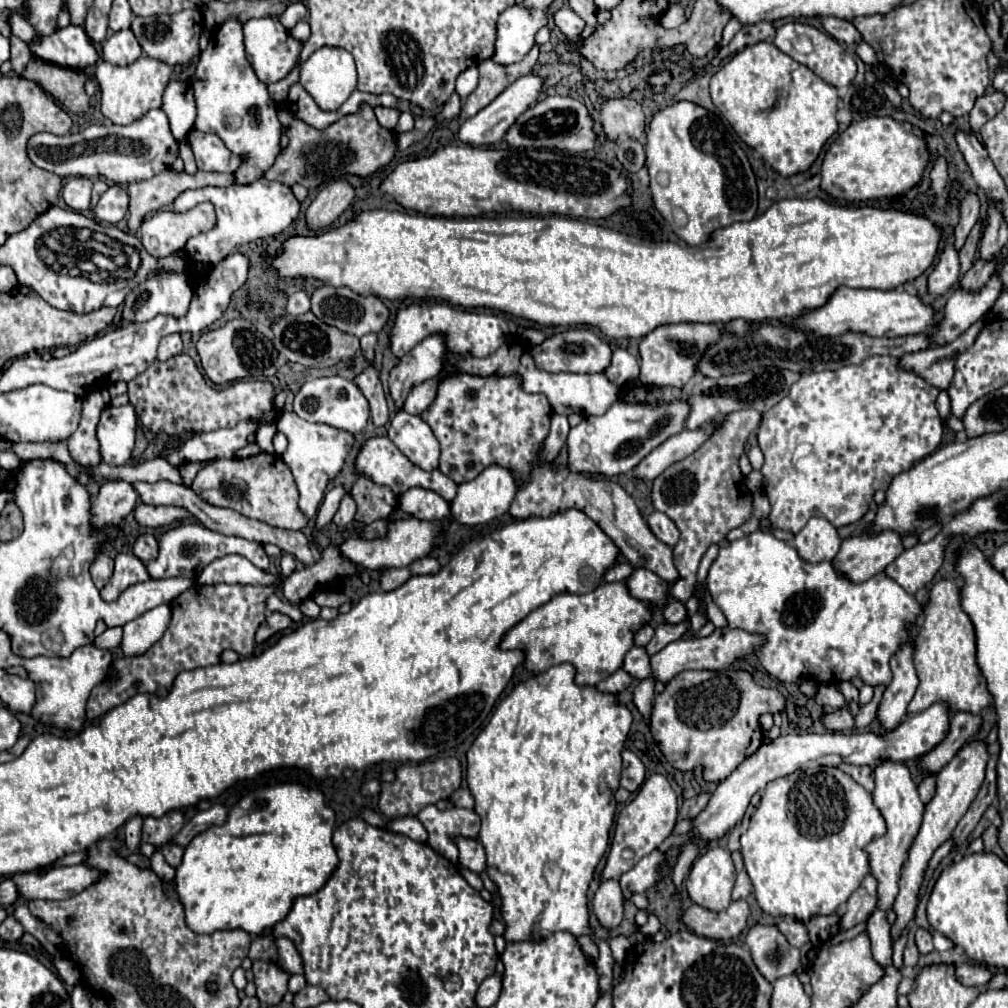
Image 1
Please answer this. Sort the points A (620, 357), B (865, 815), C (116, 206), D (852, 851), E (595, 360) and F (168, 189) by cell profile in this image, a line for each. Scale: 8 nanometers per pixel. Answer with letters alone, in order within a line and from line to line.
A
B D
C
E
F

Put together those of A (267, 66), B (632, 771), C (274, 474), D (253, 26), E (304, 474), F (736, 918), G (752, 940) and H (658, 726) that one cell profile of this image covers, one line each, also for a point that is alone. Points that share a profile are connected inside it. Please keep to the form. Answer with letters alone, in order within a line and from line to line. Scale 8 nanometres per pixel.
A D
B
C
E
F
G
H

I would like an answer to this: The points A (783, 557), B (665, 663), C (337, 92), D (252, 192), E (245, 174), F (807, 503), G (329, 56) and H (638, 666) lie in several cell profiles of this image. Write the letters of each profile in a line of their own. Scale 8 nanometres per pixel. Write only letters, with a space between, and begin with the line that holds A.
A
B
C G
D
E
F
H

